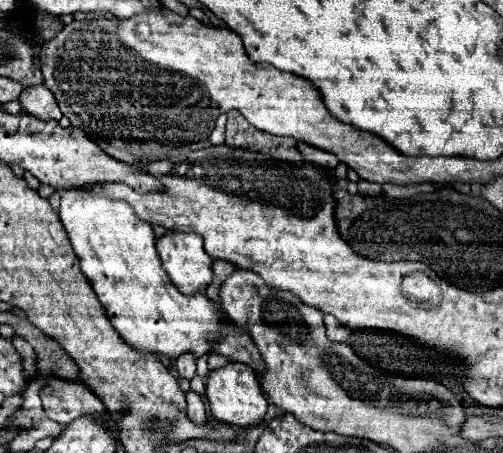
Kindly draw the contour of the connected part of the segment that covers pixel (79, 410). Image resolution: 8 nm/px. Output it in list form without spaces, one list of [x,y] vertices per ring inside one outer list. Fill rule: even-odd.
[[[45,377],[47,385],[41,389],[43,409],[49,419],[69,425],[73,419],[83,415],[105,417],[105,407],[101,399],[91,393],[79,381],[65,381],[57,377]]]

